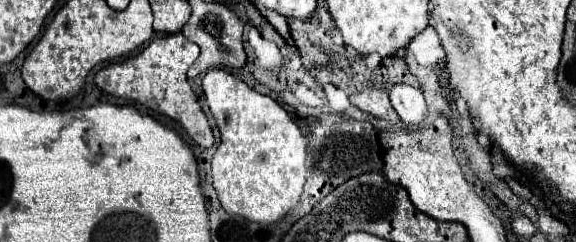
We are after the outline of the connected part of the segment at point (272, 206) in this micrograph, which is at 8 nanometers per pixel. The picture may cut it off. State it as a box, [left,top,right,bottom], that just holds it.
[202,68,306,224]

